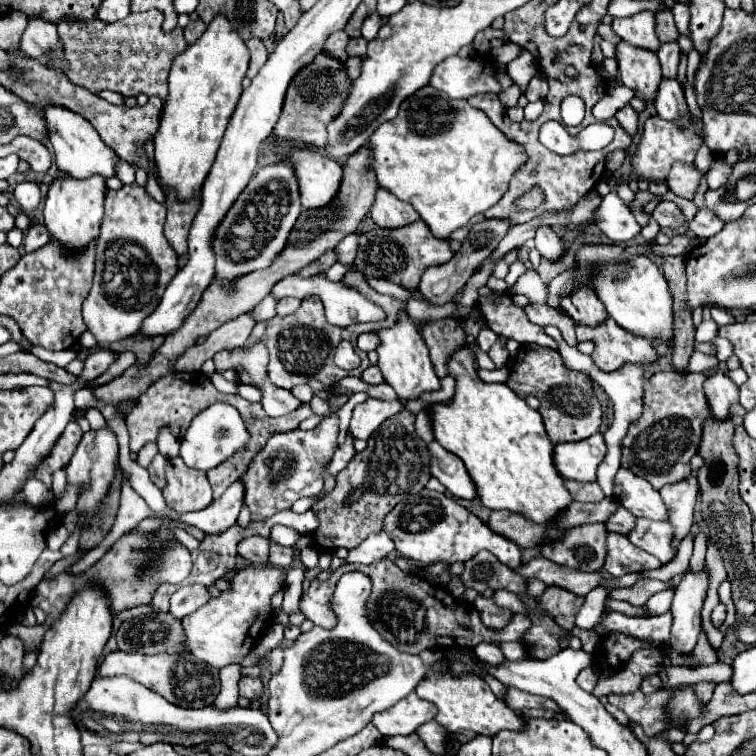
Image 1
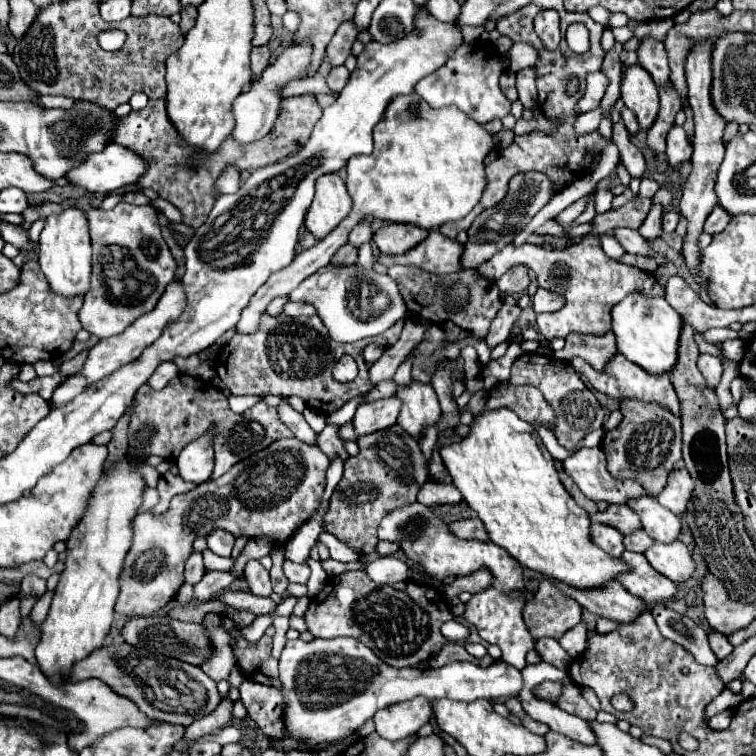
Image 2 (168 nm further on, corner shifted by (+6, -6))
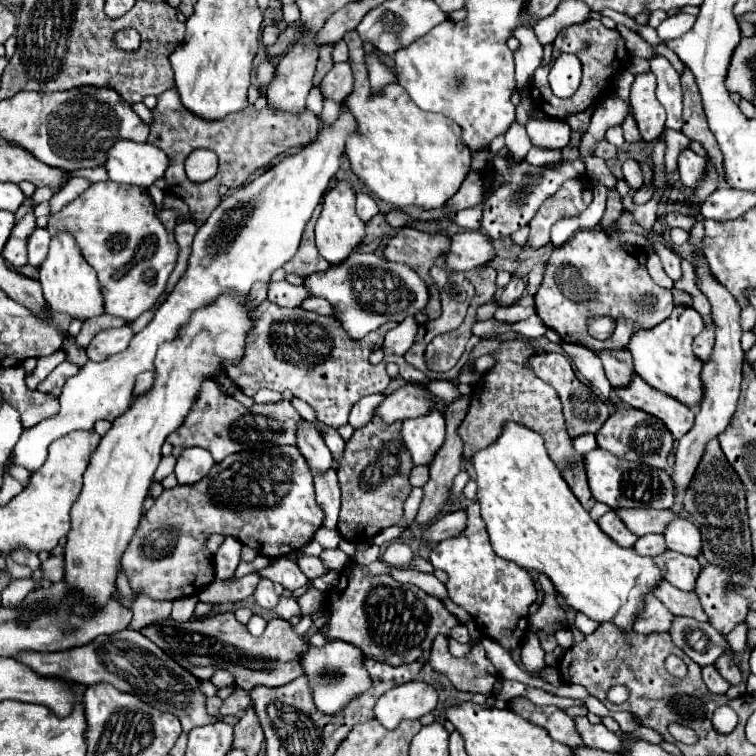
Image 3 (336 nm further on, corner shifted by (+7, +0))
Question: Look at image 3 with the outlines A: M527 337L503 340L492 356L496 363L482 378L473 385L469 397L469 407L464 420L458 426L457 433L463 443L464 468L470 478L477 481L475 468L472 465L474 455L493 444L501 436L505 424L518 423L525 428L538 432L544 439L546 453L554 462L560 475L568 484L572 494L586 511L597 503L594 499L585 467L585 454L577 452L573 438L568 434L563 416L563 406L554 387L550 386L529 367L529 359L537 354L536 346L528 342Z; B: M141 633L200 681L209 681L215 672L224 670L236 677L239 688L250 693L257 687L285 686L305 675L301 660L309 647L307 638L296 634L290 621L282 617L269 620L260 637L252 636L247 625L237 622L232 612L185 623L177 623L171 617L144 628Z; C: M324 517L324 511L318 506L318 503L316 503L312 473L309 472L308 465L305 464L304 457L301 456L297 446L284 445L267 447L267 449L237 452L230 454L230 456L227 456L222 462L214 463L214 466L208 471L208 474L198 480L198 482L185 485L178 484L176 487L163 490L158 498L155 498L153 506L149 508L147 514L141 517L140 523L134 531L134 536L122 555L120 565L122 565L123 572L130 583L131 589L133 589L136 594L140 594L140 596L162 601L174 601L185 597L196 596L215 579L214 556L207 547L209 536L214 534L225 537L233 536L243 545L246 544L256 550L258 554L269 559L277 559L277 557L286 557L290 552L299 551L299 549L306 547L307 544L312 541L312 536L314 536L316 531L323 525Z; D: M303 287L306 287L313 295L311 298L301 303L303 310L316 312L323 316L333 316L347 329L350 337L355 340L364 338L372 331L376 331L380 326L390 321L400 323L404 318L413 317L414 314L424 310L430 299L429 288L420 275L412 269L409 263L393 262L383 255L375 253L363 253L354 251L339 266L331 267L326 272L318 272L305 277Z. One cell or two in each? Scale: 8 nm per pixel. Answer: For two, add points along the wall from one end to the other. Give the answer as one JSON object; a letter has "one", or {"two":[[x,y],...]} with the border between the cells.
{"A":"one","B":"one","C":"one","D":{"two":[[313,296],[323,297],[333,307],[335,317]]}}

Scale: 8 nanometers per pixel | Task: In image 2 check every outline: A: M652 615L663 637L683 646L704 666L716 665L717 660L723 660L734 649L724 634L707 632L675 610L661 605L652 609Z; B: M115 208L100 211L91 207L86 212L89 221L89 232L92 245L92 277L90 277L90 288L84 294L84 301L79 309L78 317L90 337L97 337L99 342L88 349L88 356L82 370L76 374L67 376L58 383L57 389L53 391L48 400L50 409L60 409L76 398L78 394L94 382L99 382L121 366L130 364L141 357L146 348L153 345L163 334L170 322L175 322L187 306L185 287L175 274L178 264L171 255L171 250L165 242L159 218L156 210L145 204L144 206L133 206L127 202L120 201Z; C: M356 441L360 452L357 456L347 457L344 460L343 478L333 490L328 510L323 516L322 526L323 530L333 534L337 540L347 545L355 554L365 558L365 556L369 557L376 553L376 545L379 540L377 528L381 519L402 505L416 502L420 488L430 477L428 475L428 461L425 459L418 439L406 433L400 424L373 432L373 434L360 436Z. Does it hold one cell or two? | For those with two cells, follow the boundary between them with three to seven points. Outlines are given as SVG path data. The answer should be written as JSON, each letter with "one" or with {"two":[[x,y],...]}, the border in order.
{"A":{"two":[[708,632],[708,646],[717,659]]},"B":{"two":[[175,279],[165,288],[148,312],[141,314],[117,335],[99,340]]},"C":"one"}

